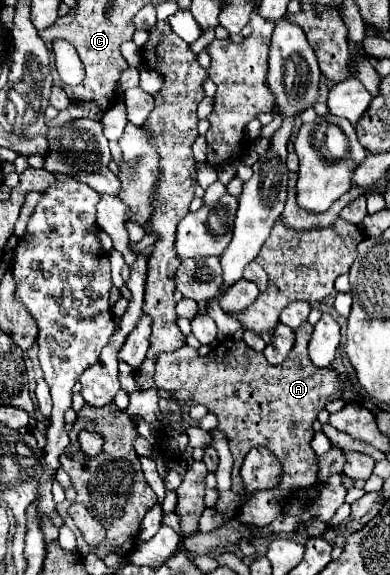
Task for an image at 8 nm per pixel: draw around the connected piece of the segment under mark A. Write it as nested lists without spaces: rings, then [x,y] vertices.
[[[304,322],[298,330],[296,330],[296,344],[290,350],[290,356],[278,364],[272,366],[268,364],[268,360],[264,358],[262,352],[252,350],[244,340],[232,340],[226,338],[222,340],[208,356],[198,356],[198,352],[190,346],[182,346],[180,350],[174,352],[164,352],[156,356],[156,372],[154,372],[154,382],[158,388],[162,390],[170,390],[174,392],[174,400],[178,404],[184,402],[192,402],[192,404],[204,404],[212,414],[218,416],[218,428],[222,432],[228,434],[230,438],[230,452],[234,456],[234,468],[232,468],[232,490],[234,492],[242,492],[242,478],[240,478],[240,466],[244,456],[250,452],[250,448],[254,446],[266,446],[270,448],[278,460],[284,466],[284,474],[282,474],[282,482],[276,490],[266,490],[260,494],[252,494],[248,498],[248,502],[240,508],[238,512],[238,520],[246,522],[246,524],[254,524],[254,526],[268,526],[280,512],[282,506],[280,502],[298,488],[308,488],[316,482],[316,474],[318,474],[318,460],[314,450],[310,448],[314,430],[312,430],[312,422],[316,420],[316,414],[320,410],[324,410],[324,406],[336,398],[340,398],[340,388],[346,382],[340,374],[336,374],[334,370],[326,368],[316,368],[310,358],[308,358],[308,340],[312,336],[312,326],[308,322]]]

